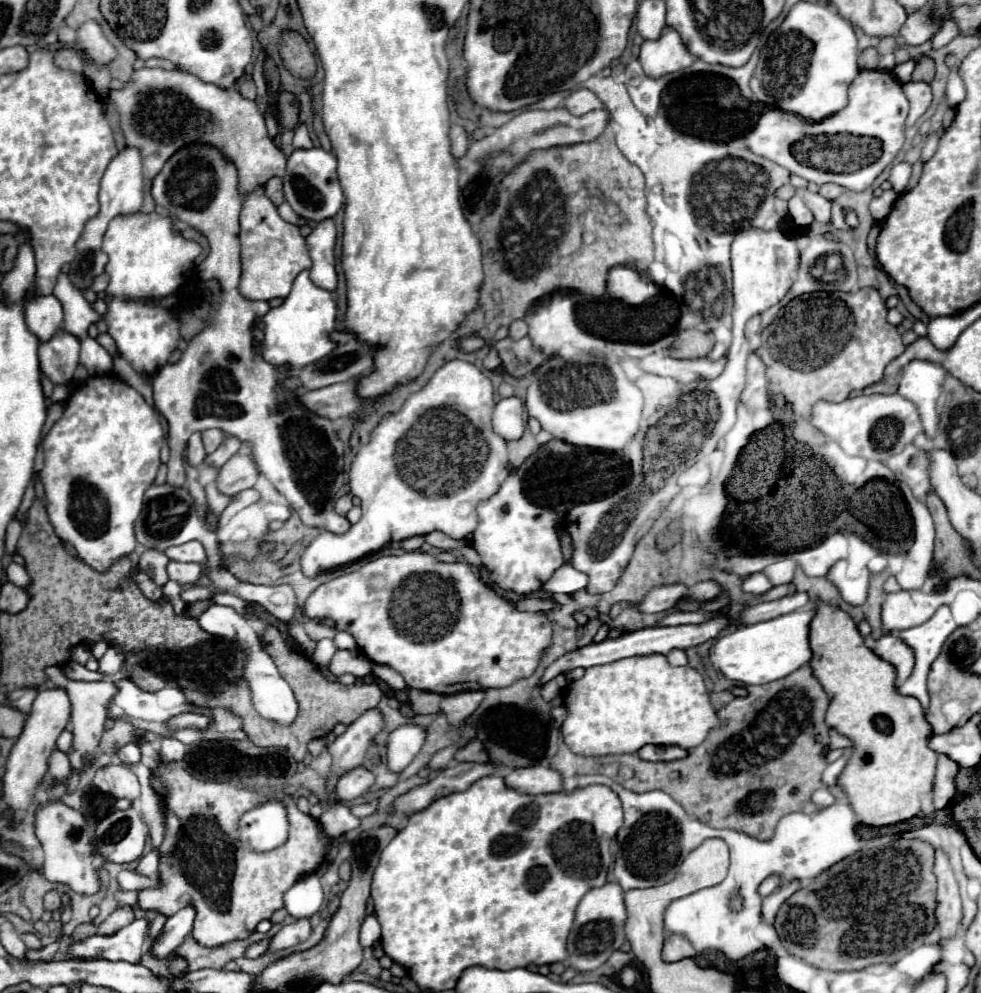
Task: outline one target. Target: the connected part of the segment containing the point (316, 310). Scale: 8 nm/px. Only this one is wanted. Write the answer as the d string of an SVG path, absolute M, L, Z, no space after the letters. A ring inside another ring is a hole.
M301 272L291 288L291 294L279 308L271 308L267 316L263 316L263 332L265 340L259 348L263 358L271 364L289 362L293 368L305 368L325 354L331 354L337 348L337 342L331 340L331 332L335 330L337 304L331 292L315 286L309 278L309 272Z

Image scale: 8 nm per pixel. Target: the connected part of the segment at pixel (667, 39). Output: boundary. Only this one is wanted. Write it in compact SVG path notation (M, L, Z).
M665 28L659 40L645 40L641 44L639 62L649 78L663 78L665 74L683 70L695 62L695 56L689 54L685 44L681 42L681 36Z

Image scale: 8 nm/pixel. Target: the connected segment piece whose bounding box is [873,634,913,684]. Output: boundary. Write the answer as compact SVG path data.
M895 634L881 636L877 640L873 652L897 668L899 684L905 682L905 678L909 678L909 674L913 670L913 650L909 650L909 646L905 646L905 642L901 642L899 636L895 636Z

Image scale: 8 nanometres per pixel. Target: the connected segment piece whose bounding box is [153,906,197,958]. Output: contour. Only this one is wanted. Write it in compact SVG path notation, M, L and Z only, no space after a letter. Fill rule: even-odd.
M185 906L177 914L169 916L161 934L155 938L153 944L153 954L157 958L167 958L175 952L175 948L183 942L183 938L193 930L193 920L195 920L195 908Z

